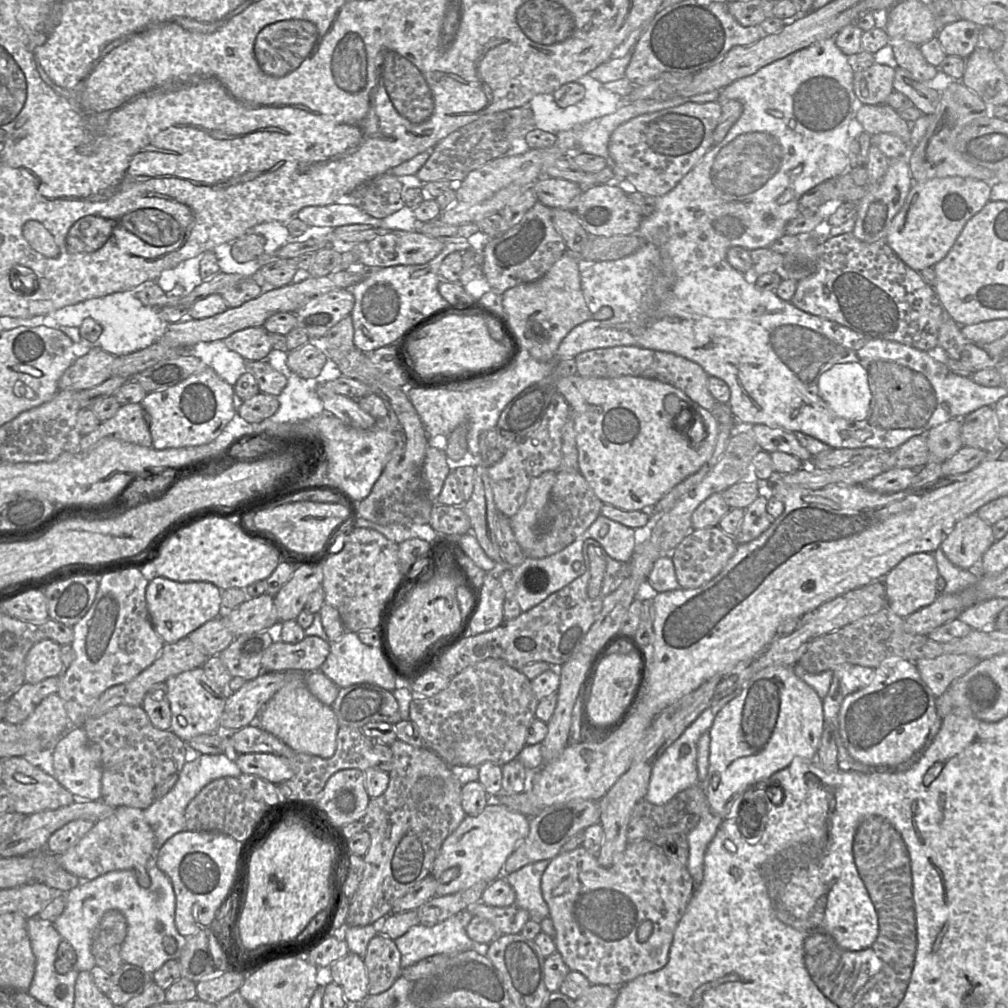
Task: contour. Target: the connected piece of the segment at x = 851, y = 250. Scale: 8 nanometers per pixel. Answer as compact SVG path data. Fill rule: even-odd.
M852 232L820 244L816 272L797 282L790 302L866 338L895 341L926 352L938 345L939 327L947 317L933 287L902 261L886 240L865 243Z

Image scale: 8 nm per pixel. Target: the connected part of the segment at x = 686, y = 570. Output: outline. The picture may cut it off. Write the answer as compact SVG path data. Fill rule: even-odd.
M719 526L691 529L672 553L680 586L685 589L698 588L712 580L735 554L737 546L734 537L726 534Z

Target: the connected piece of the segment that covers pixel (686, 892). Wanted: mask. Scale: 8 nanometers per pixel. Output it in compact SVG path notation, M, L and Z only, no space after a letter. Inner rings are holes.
M645 838L640 841L629 842L623 853L621 853L619 860L610 867L601 866L597 861L597 857L590 854L582 845L570 852L560 852L550 861L545 869L541 878L541 890L549 908L549 917L552 919L556 931L554 937L556 951L561 954L569 970L582 973L591 985L601 984L619 987L638 976L658 971L667 964L674 931L693 896L695 883L686 866L672 862L660 846ZM646 920L652 922L652 932L645 941L640 941L637 931L640 924Z

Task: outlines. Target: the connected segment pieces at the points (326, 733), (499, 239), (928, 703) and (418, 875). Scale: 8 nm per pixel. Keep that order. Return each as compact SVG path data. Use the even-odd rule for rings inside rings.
M286 672L286 683L267 702L254 723L297 752L321 758L330 758L335 753L337 717L331 706L323 704L309 691L304 672Z
M537 202L522 220L500 236L486 238L482 243L482 271L493 290L503 294L514 286L542 278L567 251L564 239L556 230L550 207Z
M891 659L875 669L875 676L867 686L844 698L838 714L839 737L860 763L900 766L923 748L937 718L935 700L914 662Z
M399 739L390 745L390 749L393 762L387 789L379 797L369 800L362 818L364 830L369 833L371 844L363 856L364 871L355 896L348 905L345 926L379 924L389 915L394 903L431 873L444 840L466 817L461 805L463 785L443 759L425 746L415 747Z

